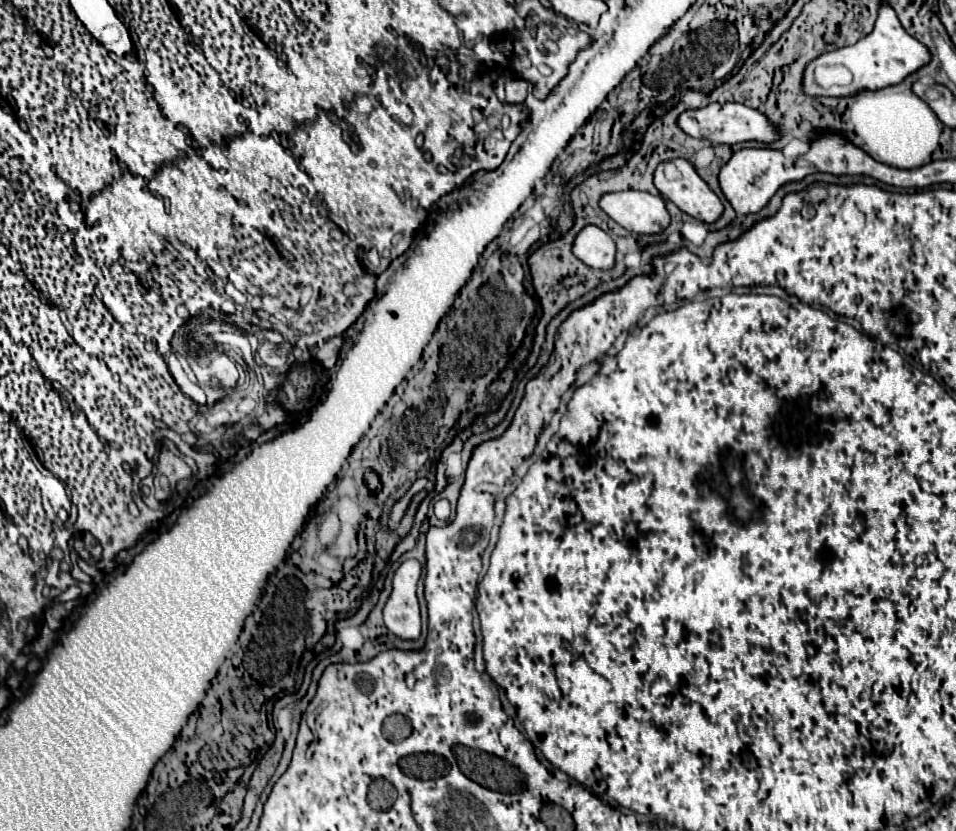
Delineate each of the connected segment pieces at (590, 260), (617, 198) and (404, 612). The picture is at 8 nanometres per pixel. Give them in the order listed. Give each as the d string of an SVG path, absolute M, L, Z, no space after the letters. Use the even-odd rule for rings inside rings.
M585 227L573 245L573 255L593 269L613 269L615 253L615 241L599 227Z
M645 191L607 193L601 197L601 209L635 235L659 235L671 223L665 199Z
M410 559L403 562L393 577L393 593L383 609L383 617L387 629L399 639L417 641L421 635L421 615L416 596L421 573L420 563Z

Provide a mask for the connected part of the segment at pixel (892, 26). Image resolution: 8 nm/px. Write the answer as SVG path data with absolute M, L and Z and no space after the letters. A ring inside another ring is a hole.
M883 3L883 7L879 9L879 17L875 21L875 29L869 35L861 37L855 45L835 49L831 53L823 53L821 57L813 59L807 65L805 77L803 77L803 91L807 95L849 97L849 95L863 91L863 89L883 89L883 87L901 83L907 75L915 73L917 69L921 69L929 61L931 61L929 49L923 43L919 43L915 37L911 37L901 27L895 11L891 7L887 7L887 3ZM831 67L845 67L847 77L845 79L839 77L839 75L843 75L841 71L829 73ZM835 75L837 75L837 79L835 79Z

